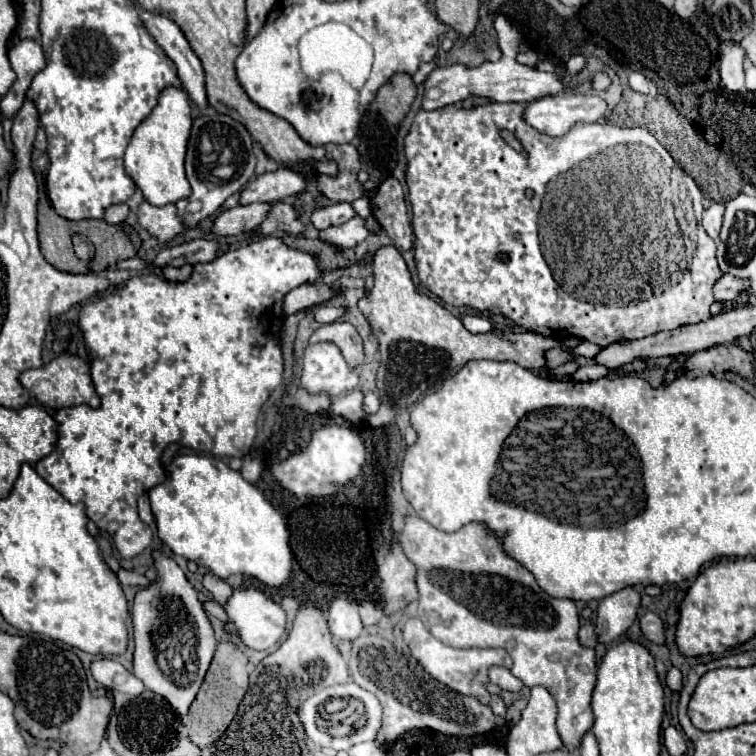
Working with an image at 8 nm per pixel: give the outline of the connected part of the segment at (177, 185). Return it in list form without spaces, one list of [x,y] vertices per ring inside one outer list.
[[[169,88],[161,92],[159,104],[153,108],[149,118],[135,130],[127,152],[125,152],[125,172],[143,192],[145,202],[153,206],[175,204],[191,194],[189,182],[185,178],[185,150],[191,126],[191,104],[181,88]]]

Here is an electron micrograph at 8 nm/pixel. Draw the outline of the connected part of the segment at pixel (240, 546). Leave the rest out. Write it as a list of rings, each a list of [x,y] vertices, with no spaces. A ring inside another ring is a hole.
[[[175,456],[167,470],[167,480],[149,490],[151,510],[155,514],[159,538],[165,548],[169,548],[177,556],[183,556],[187,560],[197,562],[199,566],[209,568],[221,580],[231,574],[243,574],[257,578],[269,588],[279,588],[291,578],[293,554],[289,548],[289,530],[283,522],[283,516],[265,500],[261,490],[243,480],[239,472],[207,456]],[[169,490],[175,492],[173,496],[169,494]]]

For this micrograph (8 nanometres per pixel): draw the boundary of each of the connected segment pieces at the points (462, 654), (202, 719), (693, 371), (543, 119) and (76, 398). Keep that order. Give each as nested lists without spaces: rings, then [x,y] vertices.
[[[409,618],[405,628],[403,628],[403,642],[409,646],[411,656],[423,666],[423,670],[427,674],[431,674],[431,678],[435,678],[437,682],[445,684],[449,690],[465,694],[465,696],[473,696],[477,698],[481,704],[489,704],[491,702],[491,694],[487,692],[487,684],[489,684],[489,666],[503,666],[503,668],[511,668],[511,656],[501,650],[501,648],[491,648],[491,650],[461,650],[461,648],[451,648],[445,646],[443,642],[439,642],[437,638],[433,638],[425,626],[421,624],[419,618]]]
[[[223,640],[217,646],[215,658],[209,666],[209,674],[205,676],[205,682],[201,684],[201,690],[197,694],[197,698],[193,700],[193,706],[189,708],[189,738],[193,744],[197,744],[199,748],[205,748],[209,744],[213,744],[231,724],[231,720],[235,718],[237,706],[243,700],[245,692],[247,692],[247,678],[249,678],[249,662],[243,654],[243,650],[229,642]]]
[[[713,346],[713,350],[701,350],[701,354],[695,354],[693,360],[687,362],[689,378],[705,376],[709,372],[723,374],[729,370],[741,374],[747,380],[753,380],[753,354],[741,346]]]
[[[595,94],[545,96],[525,104],[525,122],[553,138],[565,134],[575,122],[607,120],[607,104]]]
[[[63,354],[55,360],[51,360],[49,364],[35,368],[35,370],[25,370],[19,378],[19,382],[47,408],[53,410],[61,410],[61,408],[71,408],[71,406],[79,406],[79,404],[87,404],[91,408],[99,408],[101,400],[93,388],[91,382],[91,372],[89,372],[89,364],[85,360],[81,360],[79,356],[69,356]]]

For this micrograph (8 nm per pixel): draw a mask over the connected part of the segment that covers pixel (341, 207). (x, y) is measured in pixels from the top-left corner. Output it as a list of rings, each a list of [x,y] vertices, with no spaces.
[[[341,202],[341,204],[329,204],[329,206],[323,206],[319,208],[313,216],[311,216],[311,222],[315,228],[319,230],[325,230],[329,226],[339,226],[339,224],[345,224],[347,220],[355,218],[357,212],[353,210],[353,206],[349,202]]]

